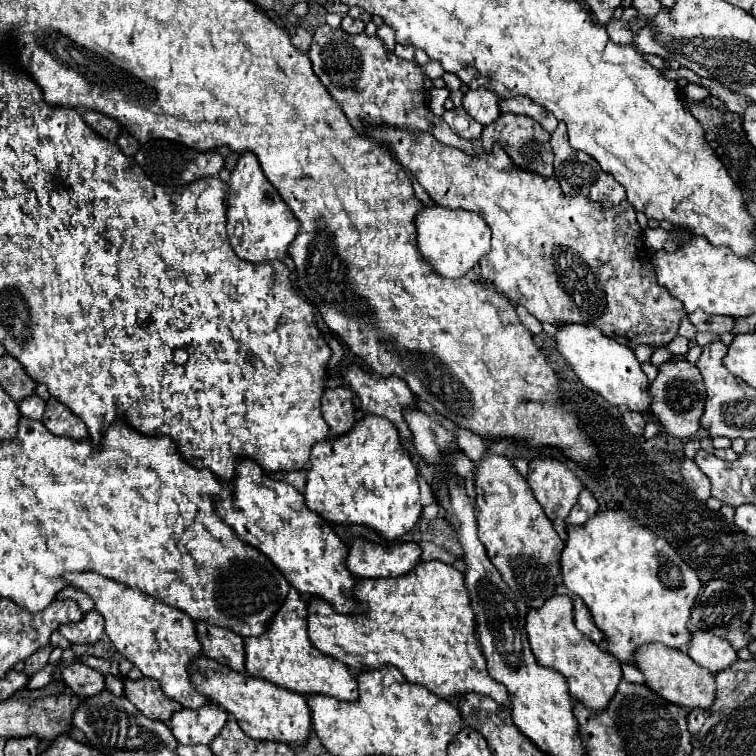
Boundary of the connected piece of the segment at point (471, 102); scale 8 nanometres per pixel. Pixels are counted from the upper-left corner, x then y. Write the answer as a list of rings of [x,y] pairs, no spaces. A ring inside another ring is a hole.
[[[468,91],[464,95],[462,101],[466,113],[476,119],[478,123],[482,123],[484,127],[494,123],[496,117],[500,115],[498,111],[498,95],[490,93],[490,91]]]

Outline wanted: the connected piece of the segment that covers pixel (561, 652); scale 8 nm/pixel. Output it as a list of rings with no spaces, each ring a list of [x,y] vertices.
[[[554,595],[540,609],[530,611],[526,617],[526,631],[536,661],[562,673],[568,679],[570,695],[576,701],[594,711],[604,711],[610,705],[622,679],[620,663],[610,659],[606,651],[602,651],[594,641],[574,627],[574,609],[570,597]]]

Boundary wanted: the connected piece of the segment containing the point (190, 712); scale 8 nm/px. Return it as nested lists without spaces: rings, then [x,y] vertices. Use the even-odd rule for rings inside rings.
[[[204,705],[200,709],[182,709],[172,715],[170,729],[182,745],[208,745],[224,727],[228,715],[218,705]]]

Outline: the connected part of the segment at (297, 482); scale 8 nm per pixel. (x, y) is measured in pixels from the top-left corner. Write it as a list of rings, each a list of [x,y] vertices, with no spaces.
[[[290,471],[290,473],[278,473],[278,479],[290,483],[292,487],[296,487],[298,491],[304,491],[304,483],[306,483],[306,471]]]

